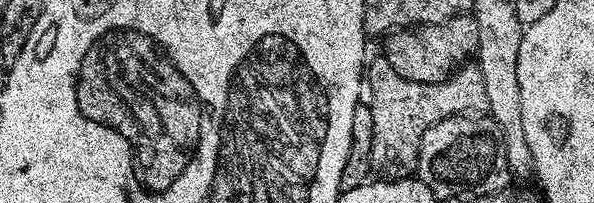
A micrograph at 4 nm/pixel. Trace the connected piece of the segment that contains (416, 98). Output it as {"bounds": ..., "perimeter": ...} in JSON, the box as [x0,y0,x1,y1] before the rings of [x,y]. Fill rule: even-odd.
{"bounds":[365,57,487,180],"perimeter":[[[385,57],[373,59],[365,71],[365,87],[371,90],[369,106],[373,113],[371,171],[379,174],[376,176],[380,180],[409,179],[416,174],[419,146],[427,131],[438,128],[444,121],[487,111],[485,77],[481,77],[478,65],[464,65],[440,83],[422,83],[405,81],[405,77],[393,73],[393,65]]]}

